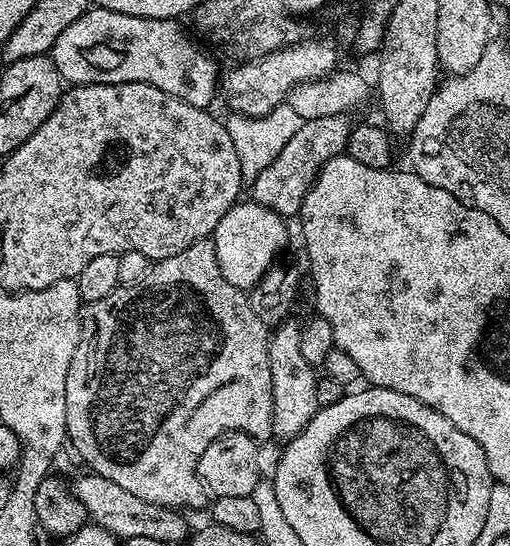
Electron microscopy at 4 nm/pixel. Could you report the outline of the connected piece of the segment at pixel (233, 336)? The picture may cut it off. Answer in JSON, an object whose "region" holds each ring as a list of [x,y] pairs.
{"region":[[[204,239],[198,241],[193,243],[193,247],[185,247],[185,251],[177,251],[177,255],[169,255],[164,261],[154,262],[151,270],[145,275],[145,279],[141,279],[141,283],[136,285],[120,285],[119,288],[113,290],[109,295],[105,295],[105,299],[97,299],[97,303],[87,305],[83,310],[81,339],[77,343],[77,351],[73,351],[73,363],[69,363],[69,375],[65,375],[65,423],[67,424],[67,441],[69,445],[72,445],[79,452],[80,459],[87,464],[86,468],[90,472],[101,475],[113,483],[118,483],[125,491],[130,491],[132,495],[145,499],[145,503],[157,503],[161,507],[169,507],[170,509],[178,509],[180,511],[188,511],[187,509],[206,510],[209,505],[209,494],[197,471],[197,463],[201,459],[201,455],[205,455],[205,447],[209,447],[209,443],[213,443],[213,439],[217,439],[222,433],[228,433],[229,431],[248,433],[250,437],[256,439],[262,438],[262,433],[265,433],[265,435],[271,433],[271,428],[273,427],[273,371],[269,363],[268,340],[268,326],[263,325],[261,319],[257,319],[257,315],[253,315],[253,307],[249,307],[247,293],[244,290],[233,287],[233,283],[229,283],[229,279],[225,279],[225,275],[221,275],[221,267],[217,263],[217,251],[215,250],[214,240]]]}

